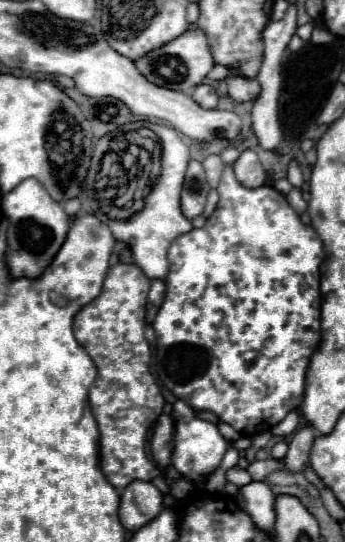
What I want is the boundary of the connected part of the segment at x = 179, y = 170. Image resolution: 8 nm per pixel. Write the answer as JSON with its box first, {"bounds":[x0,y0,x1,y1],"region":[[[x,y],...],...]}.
{"bounds":[105,123,193,279],"region":[[[153,123],[153,125],[149,125],[149,129],[153,129],[161,141],[161,172],[152,184],[151,192],[145,201],[145,207],[141,211],[133,213],[133,217],[129,217],[129,219],[105,221],[105,223],[113,229],[113,235],[117,237],[117,241],[127,241],[129,249],[133,251],[135,263],[141,267],[141,271],[149,279],[165,279],[165,273],[169,273],[169,261],[167,261],[169,245],[181,233],[189,233],[193,229],[191,221],[183,217],[181,207],[179,207],[183,177],[185,177],[185,171],[189,165],[189,147],[183,141],[181,133],[175,131],[173,127]]]}

